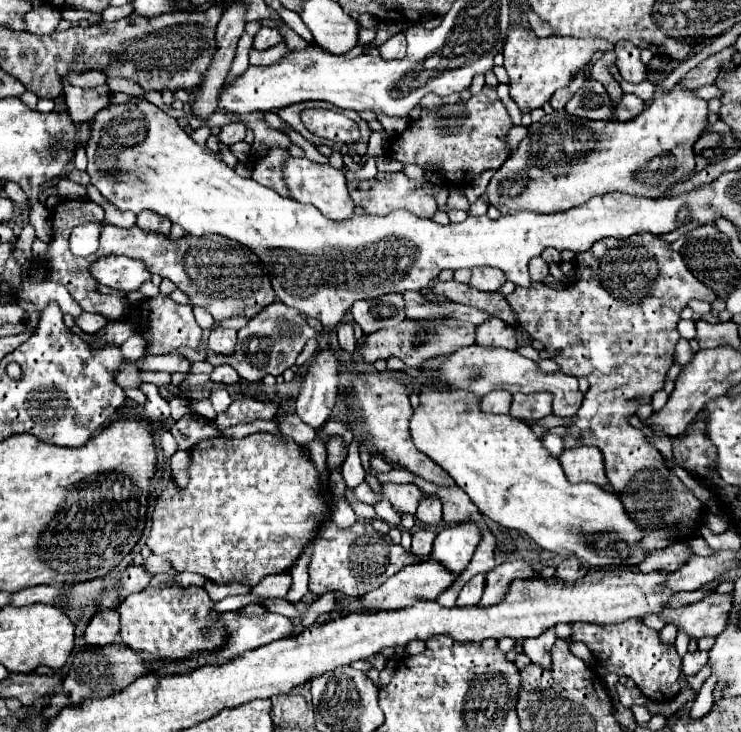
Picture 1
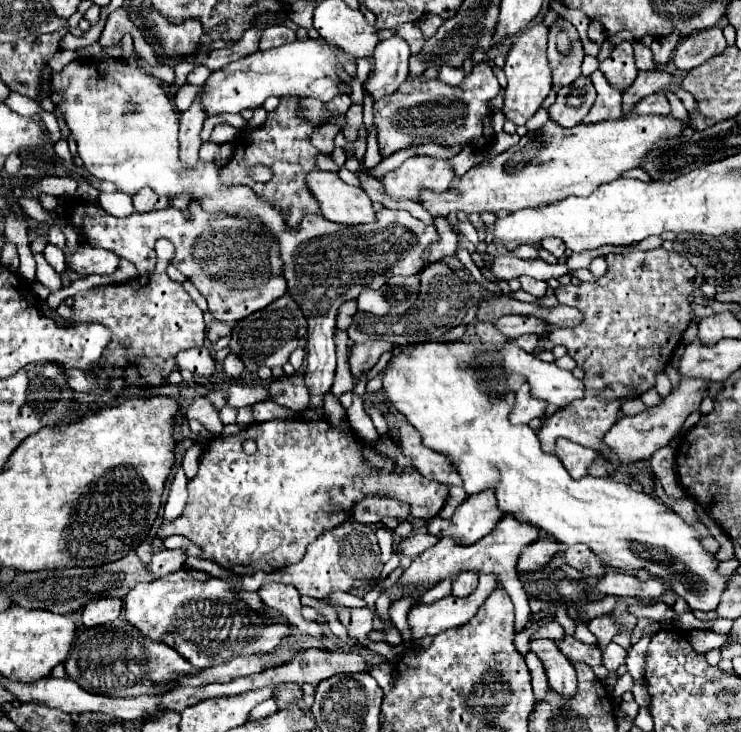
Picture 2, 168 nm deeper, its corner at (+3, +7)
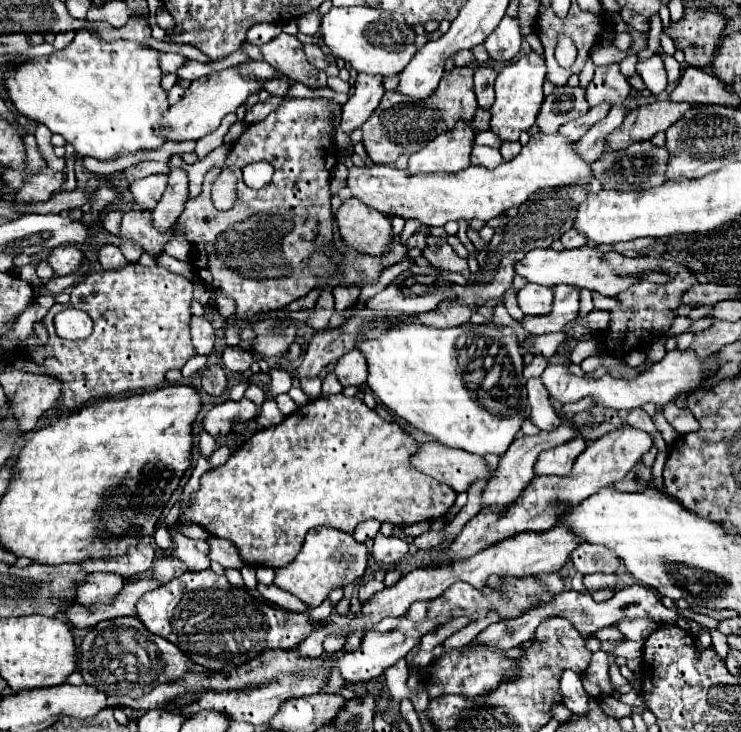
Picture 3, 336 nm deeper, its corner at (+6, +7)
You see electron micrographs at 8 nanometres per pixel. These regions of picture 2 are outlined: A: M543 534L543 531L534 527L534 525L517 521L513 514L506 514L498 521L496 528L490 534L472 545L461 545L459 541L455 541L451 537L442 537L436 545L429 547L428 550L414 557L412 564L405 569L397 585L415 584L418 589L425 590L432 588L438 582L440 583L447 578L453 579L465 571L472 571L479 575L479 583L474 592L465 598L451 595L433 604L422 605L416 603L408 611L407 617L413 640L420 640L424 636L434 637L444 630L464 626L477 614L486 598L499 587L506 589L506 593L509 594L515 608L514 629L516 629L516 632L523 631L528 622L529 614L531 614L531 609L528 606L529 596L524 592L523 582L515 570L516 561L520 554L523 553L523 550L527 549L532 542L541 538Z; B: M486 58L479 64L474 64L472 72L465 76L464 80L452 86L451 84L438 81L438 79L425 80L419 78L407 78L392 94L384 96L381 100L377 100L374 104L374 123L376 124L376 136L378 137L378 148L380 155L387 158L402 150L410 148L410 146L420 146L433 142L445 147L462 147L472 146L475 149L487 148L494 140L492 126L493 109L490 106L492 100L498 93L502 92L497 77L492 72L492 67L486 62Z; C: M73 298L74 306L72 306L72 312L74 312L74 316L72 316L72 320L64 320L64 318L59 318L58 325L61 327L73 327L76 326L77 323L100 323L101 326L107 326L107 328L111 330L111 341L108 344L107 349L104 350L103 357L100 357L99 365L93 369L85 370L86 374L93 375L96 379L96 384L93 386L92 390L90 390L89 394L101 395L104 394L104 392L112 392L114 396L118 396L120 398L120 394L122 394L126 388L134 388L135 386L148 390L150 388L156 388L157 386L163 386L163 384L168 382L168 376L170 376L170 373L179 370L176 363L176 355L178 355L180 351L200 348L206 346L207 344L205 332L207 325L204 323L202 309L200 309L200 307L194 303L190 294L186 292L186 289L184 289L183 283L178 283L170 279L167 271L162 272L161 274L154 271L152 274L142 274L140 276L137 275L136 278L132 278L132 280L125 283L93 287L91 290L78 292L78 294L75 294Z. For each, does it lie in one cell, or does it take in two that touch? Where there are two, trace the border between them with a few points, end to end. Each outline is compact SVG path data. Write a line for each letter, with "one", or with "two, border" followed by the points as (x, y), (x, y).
A: two, border (479, 575), (482, 572), (493, 573), (498, 579), (500, 586)
B: one
C: one

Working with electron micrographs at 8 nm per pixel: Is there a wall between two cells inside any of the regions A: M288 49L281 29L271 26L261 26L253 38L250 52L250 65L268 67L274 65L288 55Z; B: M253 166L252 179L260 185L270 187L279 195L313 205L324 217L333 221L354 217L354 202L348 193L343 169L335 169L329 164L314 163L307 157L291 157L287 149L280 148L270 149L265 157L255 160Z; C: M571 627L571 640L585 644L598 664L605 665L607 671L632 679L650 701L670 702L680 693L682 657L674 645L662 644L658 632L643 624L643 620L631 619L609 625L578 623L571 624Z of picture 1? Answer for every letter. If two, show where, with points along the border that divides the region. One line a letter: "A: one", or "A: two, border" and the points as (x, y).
A: two, border (283, 40), (263, 50), (251, 48)
B: two, border (289, 156), (282, 161), (280, 173), (290, 196)
C: one

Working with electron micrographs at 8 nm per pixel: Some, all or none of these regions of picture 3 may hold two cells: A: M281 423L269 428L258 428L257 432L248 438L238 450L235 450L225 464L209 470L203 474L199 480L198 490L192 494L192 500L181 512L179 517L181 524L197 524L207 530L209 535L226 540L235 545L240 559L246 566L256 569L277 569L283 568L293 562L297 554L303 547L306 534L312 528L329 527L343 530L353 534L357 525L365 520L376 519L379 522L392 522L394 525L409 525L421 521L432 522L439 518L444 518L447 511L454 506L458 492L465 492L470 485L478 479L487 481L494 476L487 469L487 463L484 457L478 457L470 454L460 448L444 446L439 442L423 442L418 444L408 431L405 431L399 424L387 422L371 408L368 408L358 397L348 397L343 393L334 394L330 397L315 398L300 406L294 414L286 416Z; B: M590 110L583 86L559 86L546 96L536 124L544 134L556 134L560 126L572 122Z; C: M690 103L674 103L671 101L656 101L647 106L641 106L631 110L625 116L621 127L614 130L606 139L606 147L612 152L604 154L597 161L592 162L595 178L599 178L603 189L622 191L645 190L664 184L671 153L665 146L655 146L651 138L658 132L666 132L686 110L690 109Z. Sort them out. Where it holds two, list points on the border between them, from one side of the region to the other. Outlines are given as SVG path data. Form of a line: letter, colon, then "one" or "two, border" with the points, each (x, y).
A: two, border (419, 444), (409, 455), (408, 460), (426, 476), (446, 483), (457, 493)
B: one
C: two, border (650, 140), (643, 139), (631, 142), (626, 147), (612, 151)

